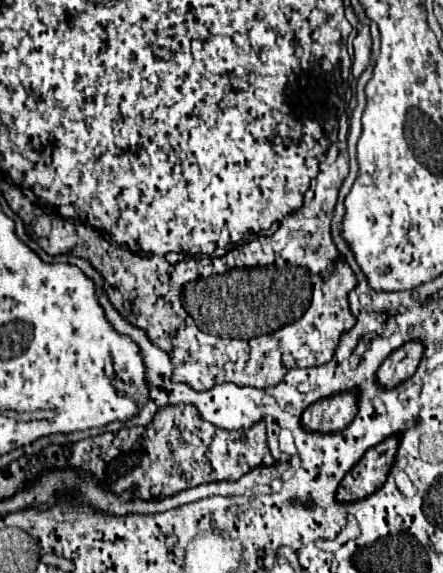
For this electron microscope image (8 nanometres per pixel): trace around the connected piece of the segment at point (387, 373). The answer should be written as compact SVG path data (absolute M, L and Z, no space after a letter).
M408 341L400 349L396 349L376 371L376 379L382 387L394 389L400 383L404 383L408 377L412 377L422 361L422 343L420 341Z

